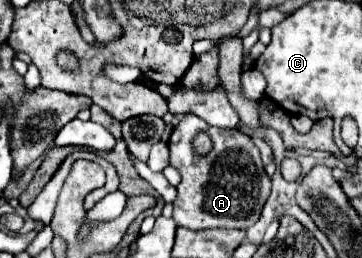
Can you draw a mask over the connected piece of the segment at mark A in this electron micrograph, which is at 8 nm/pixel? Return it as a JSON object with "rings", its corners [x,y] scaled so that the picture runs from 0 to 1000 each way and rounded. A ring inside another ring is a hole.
{"rings":[[[517,442],[506,450],[506,473],[494,473],[478,496],[478,519],[467,535],[467,589],[467,636],[489,651],[500,674],[500,705],[489,721],[489,767],[478,783],[483,791],[478,845],[489,876],[522,891],[566,891],[566,884],[677,891],[715,853],[721,806],[749,744],[749,705],[721,636],[715,574],[699,558],[693,527],[671,519],[666,504],[572,488],[572,473],[555,465],[550,450]],[[550,512],[577,519],[588,550],[583,589],[566,605],[550,605],[522,581],[522,535],[533,535]]]}

